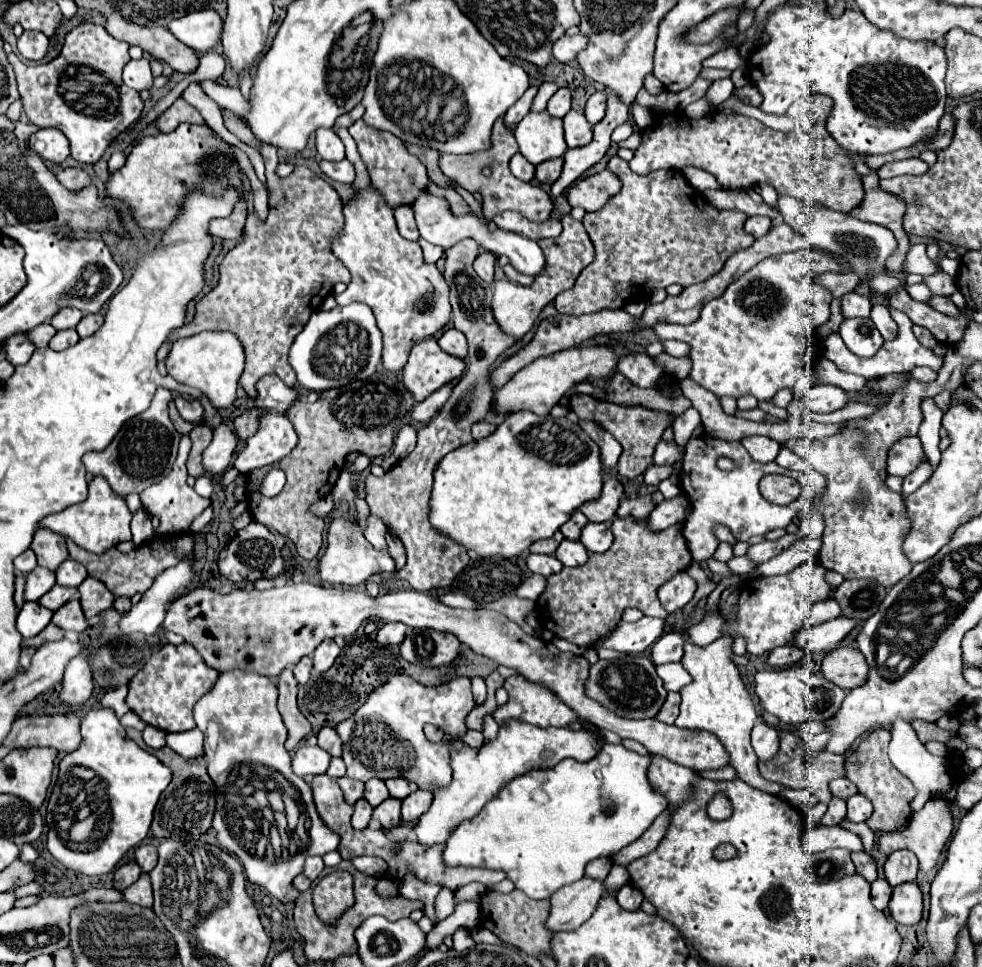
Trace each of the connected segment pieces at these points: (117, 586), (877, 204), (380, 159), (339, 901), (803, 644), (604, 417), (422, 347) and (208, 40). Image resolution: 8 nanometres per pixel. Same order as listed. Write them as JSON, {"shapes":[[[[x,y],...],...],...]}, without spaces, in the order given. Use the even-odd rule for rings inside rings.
{"shapes":[[[[185,533],[185,535],[177,535],[177,537],[171,535],[167,539],[159,539],[159,535],[157,535],[155,539],[143,543],[143,547],[137,547],[127,555],[119,553],[117,549],[111,549],[111,551],[105,551],[103,555],[99,555],[99,557],[95,553],[79,549],[71,541],[67,541],[67,545],[69,545],[69,557],[73,561],[79,561],[91,577],[101,579],[115,597],[121,597],[121,595],[133,597],[135,593],[145,593],[153,585],[153,579],[161,571],[165,571],[167,567],[173,567],[175,563],[179,563],[179,557],[191,553],[193,551],[193,537],[189,533]]],[[[867,175],[861,181],[863,185],[867,185],[867,195],[865,201],[851,215],[869,223],[881,223],[895,233],[899,243],[899,255],[895,255],[895,259],[891,259],[887,267],[891,267],[891,273],[899,273],[910,245],[908,235],[903,229],[903,215],[907,211],[907,203],[901,197],[881,189],[877,175]]],[[[361,119],[355,121],[349,127],[349,133],[355,139],[359,155],[361,155],[361,159],[363,159],[367,171],[369,171],[371,185],[383,195],[383,199],[385,199],[385,203],[389,207],[397,209],[401,205],[413,205],[413,201],[421,193],[427,191],[429,175],[427,175],[425,165],[405,149],[405,143],[399,137],[395,137],[395,135],[391,135],[387,131],[371,129]]],[[[333,871],[313,889],[313,905],[319,919],[333,923],[353,903],[353,879],[345,871]]],[[[833,619],[815,627],[803,627],[795,639],[789,645],[797,645],[807,653],[815,653],[815,651],[827,651],[837,647],[837,643],[857,625],[857,621],[853,619]]],[[[579,393],[571,395],[569,409],[575,411],[579,415],[579,419],[595,421],[597,425],[601,425],[605,431],[609,431],[619,441],[619,445],[623,447],[623,453],[619,457],[617,471],[627,479],[635,479],[645,473],[645,469],[651,465],[651,455],[655,451],[655,445],[661,439],[661,433],[667,427],[671,427],[675,421],[675,415],[667,413],[667,411],[655,411],[655,409],[647,409],[643,405],[615,405],[611,401],[601,401],[591,395],[579,395]]],[[[423,339],[411,349],[403,369],[403,383],[415,401],[423,401],[447,381],[461,377],[465,365],[465,359],[441,355],[435,339]]],[[[213,9],[195,11],[183,19],[169,23],[169,31],[197,53],[209,53],[217,47],[221,37],[221,15]]]]}

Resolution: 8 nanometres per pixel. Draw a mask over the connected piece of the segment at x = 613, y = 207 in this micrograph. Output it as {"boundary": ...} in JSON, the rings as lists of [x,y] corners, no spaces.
{"boundary":[[[617,155],[609,159],[607,169],[621,179],[623,187],[599,211],[583,217],[583,227],[595,245],[595,259],[583,269],[573,289],[555,297],[559,313],[597,313],[631,301],[645,301],[651,287],[665,289],[673,283],[689,287],[707,281],[723,267],[729,255],[753,245],[755,237],[743,231],[747,215],[717,211],[677,169],[637,175]]]}

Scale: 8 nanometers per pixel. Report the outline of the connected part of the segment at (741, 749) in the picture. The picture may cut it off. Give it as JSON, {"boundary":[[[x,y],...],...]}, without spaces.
{"boundary":[[[691,621],[685,623],[685,627],[681,629],[681,635],[685,639],[685,655],[683,655],[681,663],[683,663],[685,671],[693,677],[693,681],[681,689],[681,699],[683,699],[681,701],[681,713],[675,721],[675,725],[687,727],[687,729],[705,729],[705,731],[715,733],[721,739],[721,743],[725,745],[725,749],[729,751],[731,767],[737,769],[739,779],[743,779],[745,783],[749,783],[757,789],[779,795],[785,789],[785,785],[767,781],[765,777],[759,775],[759,769],[755,767],[757,757],[755,757],[753,747],[749,743],[749,733],[755,725],[757,713],[755,713],[753,701],[745,689],[745,683],[741,679],[739,669],[731,661],[735,639],[731,635],[723,635],[723,637],[715,639],[713,643],[699,647],[691,641],[689,627],[691,627]]]}

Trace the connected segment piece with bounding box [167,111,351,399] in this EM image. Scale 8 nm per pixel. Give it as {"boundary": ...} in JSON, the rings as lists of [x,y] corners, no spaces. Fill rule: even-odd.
{"boundary":[[[231,111],[223,113],[227,129],[243,143],[257,149],[265,161],[265,187],[269,195],[267,219],[259,219],[255,211],[247,215],[241,241],[227,251],[219,265],[217,285],[203,295],[195,305],[191,323],[175,329],[169,343],[191,337],[201,331],[231,331],[243,345],[245,371],[239,385],[255,399],[257,381],[273,373],[289,387],[297,385],[295,373],[287,363],[287,351],[295,335],[303,329],[311,313],[321,309],[321,303],[336,283],[348,284],[351,275],[331,251],[331,239],[343,231],[343,201],[339,193],[311,169],[297,167],[289,177],[277,175],[277,151],[269,143],[257,141],[251,129]]]}

